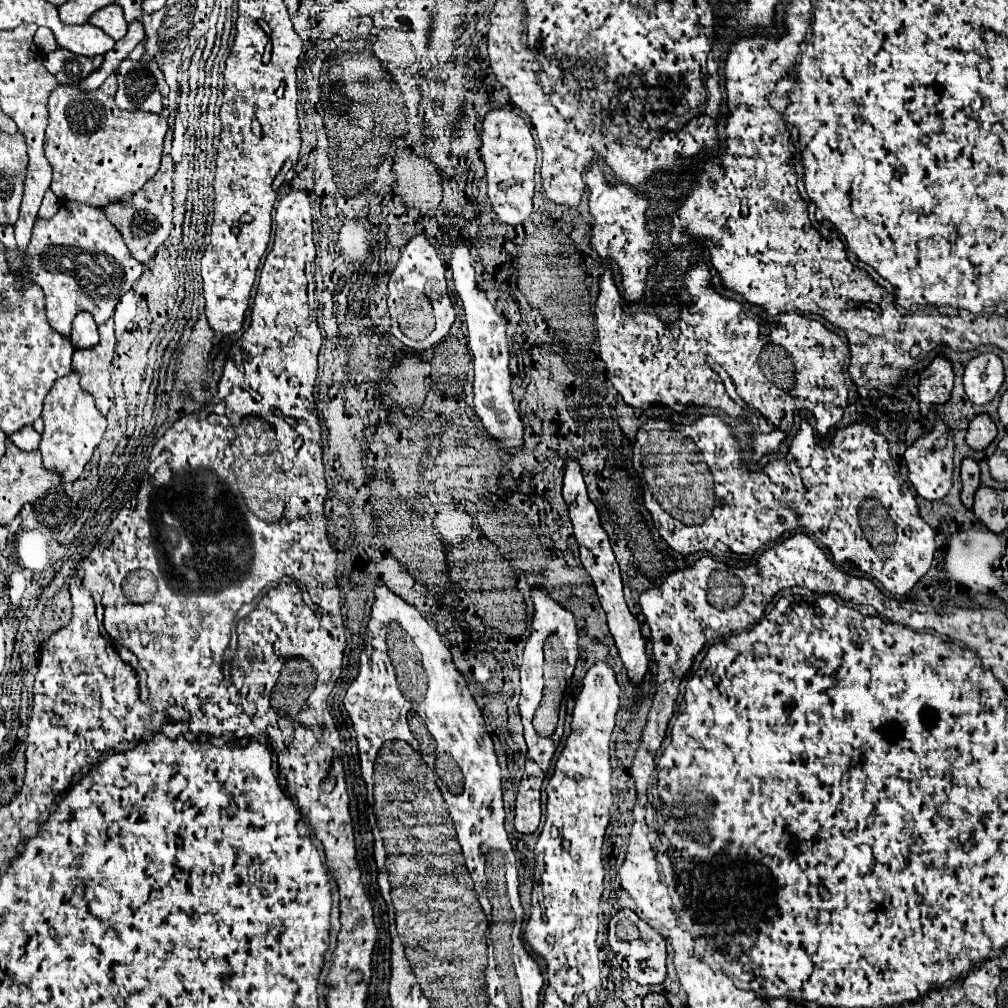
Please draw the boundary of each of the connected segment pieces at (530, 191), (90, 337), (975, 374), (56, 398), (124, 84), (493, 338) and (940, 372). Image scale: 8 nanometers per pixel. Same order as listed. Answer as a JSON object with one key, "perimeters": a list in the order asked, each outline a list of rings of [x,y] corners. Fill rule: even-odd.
{"perimeters":[[[[494,108],[482,122],[482,162],[486,166],[488,198],[500,222],[520,224],[528,216],[520,216],[520,202],[530,202],[534,196],[534,168],[536,168],[536,146],[528,124],[512,110]]],[[[78,312],[74,318],[70,340],[76,348],[92,348],[98,344],[98,330],[94,318],[88,312]]],[[[994,352],[974,356],[964,368],[964,388],[974,404],[990,402],[1004,382],[1002,360]]],[[[70,372],[62,380],[54,382],[54,388],[48,392],[44,400],[42,418],[44,418],[44,432],[40,440],[40,452],[44,466],[62,474],[64,482],[78,480],[106,430],[106,418],[102,418],[102,414],[98,412],[94,398],[80,388],[78,374]]],[[[124,58],[116,70],[118,92],[116,104],[122,110],[144,110],[144,112],[160,112],[162,110],[162,94],[158,90],[156,76],[152,74],[148,62]]],[[[452,240],[450,270],[456,294],[464,304],[464,318],[468,324],[468,344],[474,356],[474,410],[480,416],[484,428],[490,436],[504,440],[504,444],[514,450],[522,446],[522,422],[512,404],[510,394],[510,370],[508,370],[508,338],[504,320],[496,314],[494,306],[488,302],[486,292],[476,282],[476,272],[470,260],[470,248],[462,240]]],[[[940,354],[920,374],[918,398],[920,398],[922,416],[926,416],[934,404],[942,404],[942,402],[946,402],[950,398],[952,384],[954,384],[952,362],[946,356]]]]}

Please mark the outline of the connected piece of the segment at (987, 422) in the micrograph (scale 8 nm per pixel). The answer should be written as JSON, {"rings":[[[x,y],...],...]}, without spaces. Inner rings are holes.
{"rings":[[[978,414],[974,420],[970,420],[966,442],[972,450],[984,450],[996,436],[996,426],[988,414]]]}

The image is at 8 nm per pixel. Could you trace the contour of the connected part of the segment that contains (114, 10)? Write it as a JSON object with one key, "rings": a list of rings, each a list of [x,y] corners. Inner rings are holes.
{"rings":[[[110,4],[102,10],[98,10],[92,18],[90,24],[102,28],[108,36],[124,36],[126,34],[126,20],[124,20],[124,10],[118,4]]]}

